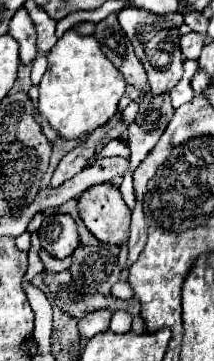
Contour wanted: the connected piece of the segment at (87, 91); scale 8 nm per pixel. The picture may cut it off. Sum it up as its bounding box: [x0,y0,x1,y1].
[37,29,125,139]

